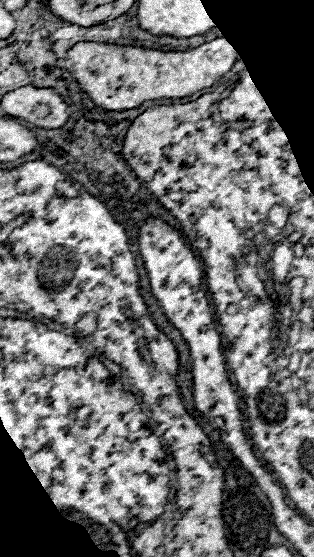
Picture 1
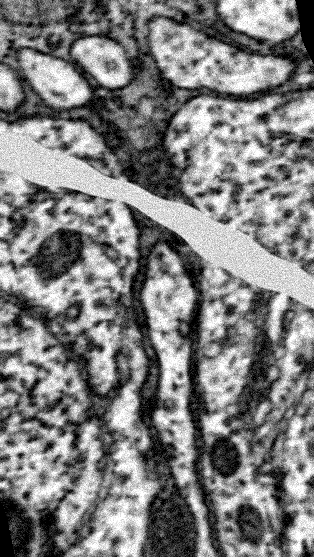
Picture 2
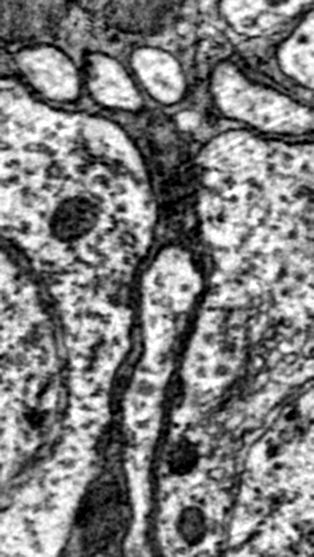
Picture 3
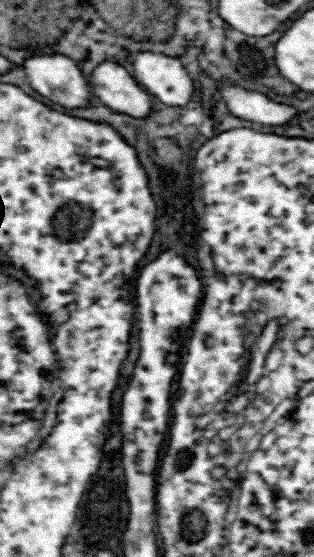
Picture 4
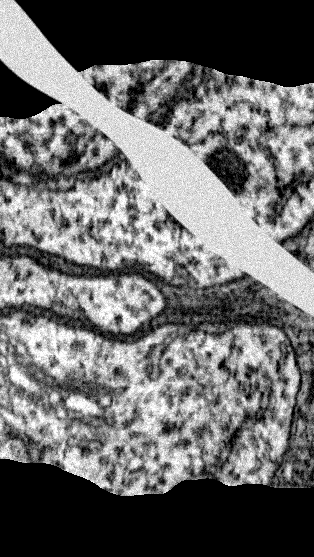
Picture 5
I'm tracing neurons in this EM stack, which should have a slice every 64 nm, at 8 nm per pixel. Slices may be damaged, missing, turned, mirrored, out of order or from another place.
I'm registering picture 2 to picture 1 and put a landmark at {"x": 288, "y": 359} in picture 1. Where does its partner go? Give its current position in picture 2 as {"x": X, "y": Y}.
{"x": 254, "y": 411}

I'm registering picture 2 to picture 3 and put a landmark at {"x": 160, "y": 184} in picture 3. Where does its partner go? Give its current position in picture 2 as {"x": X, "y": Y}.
{"x": 137, "y": 177}

